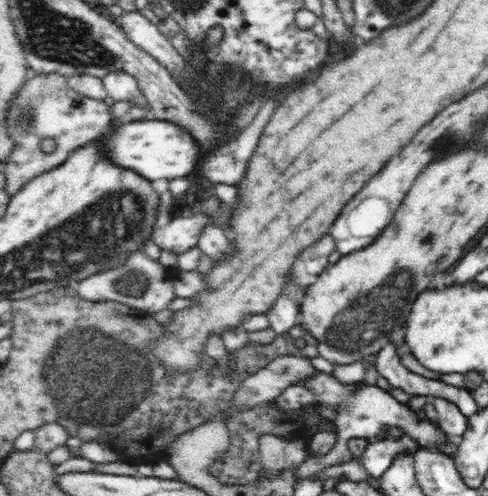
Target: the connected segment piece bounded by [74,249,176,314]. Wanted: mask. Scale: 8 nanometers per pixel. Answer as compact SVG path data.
M136 250L130 252L126 258L126 264L120 264L118 268L112 268L110 273L106 275L100 273L96 280L86 278L80 284L75 284L74 288L80 293L82 298L92 302L120 302L128 305L133 309L148 312L160 312L160 310L168 309L170 300L175 298L174 283L172 278L166 272L167 267L154 261L146 255L144 251Z

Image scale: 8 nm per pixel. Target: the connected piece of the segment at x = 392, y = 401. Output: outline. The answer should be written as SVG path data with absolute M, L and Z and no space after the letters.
M316 372L316 376L300 380L296 385L304 385L304 387L314 391L319 403L326 403L326 405L336 409L334 423L337 433L334 448L326 454L309 456L298 466L295 474L296 479L313 477L326 467L340 464L350 456L350 450L347 445L350 438L372 440L372 438L381 436L386 427L396 426L396 428L400 428L403 434L407 434L420 449L426 448L432 452L440 452L438 446L446 440L445 432L440 427L436 427L429 419L418 419L407 405L399 403L390 393L377 385L368 385L363 381L353 384L342 384L331 374L326 375L323 372Z

